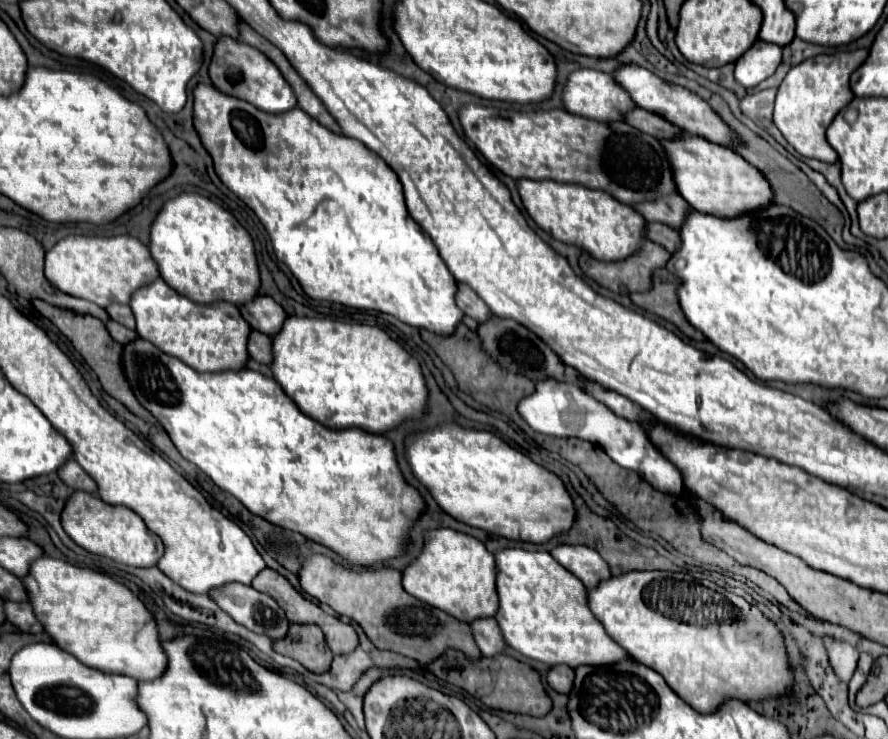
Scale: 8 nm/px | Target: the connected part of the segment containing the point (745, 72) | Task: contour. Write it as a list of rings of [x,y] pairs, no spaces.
[[[757,40],[735,64],[735,78],[745,88],[753,88],[759,82],[773,76],[777,66],[781,64],[783,48],[779,44],[771,44],[765,40]]]

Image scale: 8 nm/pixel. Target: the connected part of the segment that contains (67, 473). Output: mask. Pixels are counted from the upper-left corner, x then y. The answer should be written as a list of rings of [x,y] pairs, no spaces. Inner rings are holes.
[[[69,458],[61,468],[59,468],[59,478],[73,490],[85,490],[91,494],[97,494],[97,484],[93,482],[93,478],[73,460]]]

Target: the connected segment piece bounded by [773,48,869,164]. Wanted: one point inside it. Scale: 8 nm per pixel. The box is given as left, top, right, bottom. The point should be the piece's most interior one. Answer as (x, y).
(814, 92)

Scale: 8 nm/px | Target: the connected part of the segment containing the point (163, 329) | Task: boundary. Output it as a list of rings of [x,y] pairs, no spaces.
[[[159,278],[153,284],[139,288],[133,294],[129,306],[137,320],[137,334],[163,352],[183,360],[189,368],[195,368],[203,374],[243,370],[249,360],[247,340],[251,326],[233,304],[195,304],[189,298],[177,294]]]

